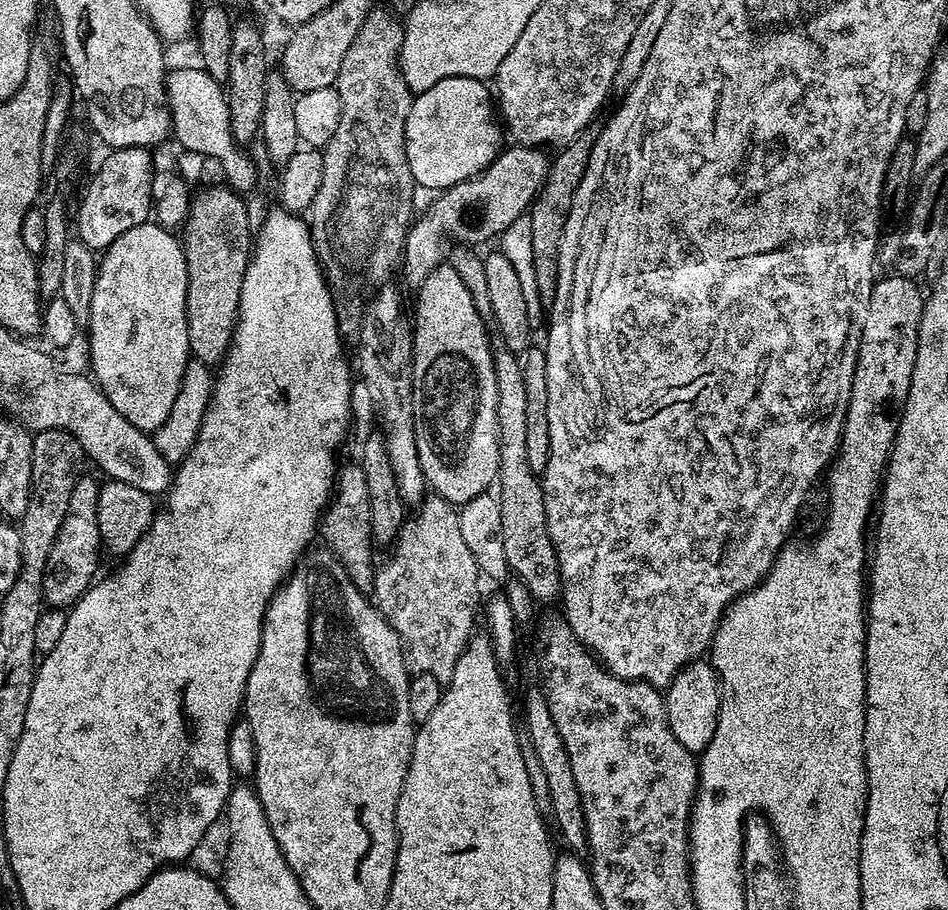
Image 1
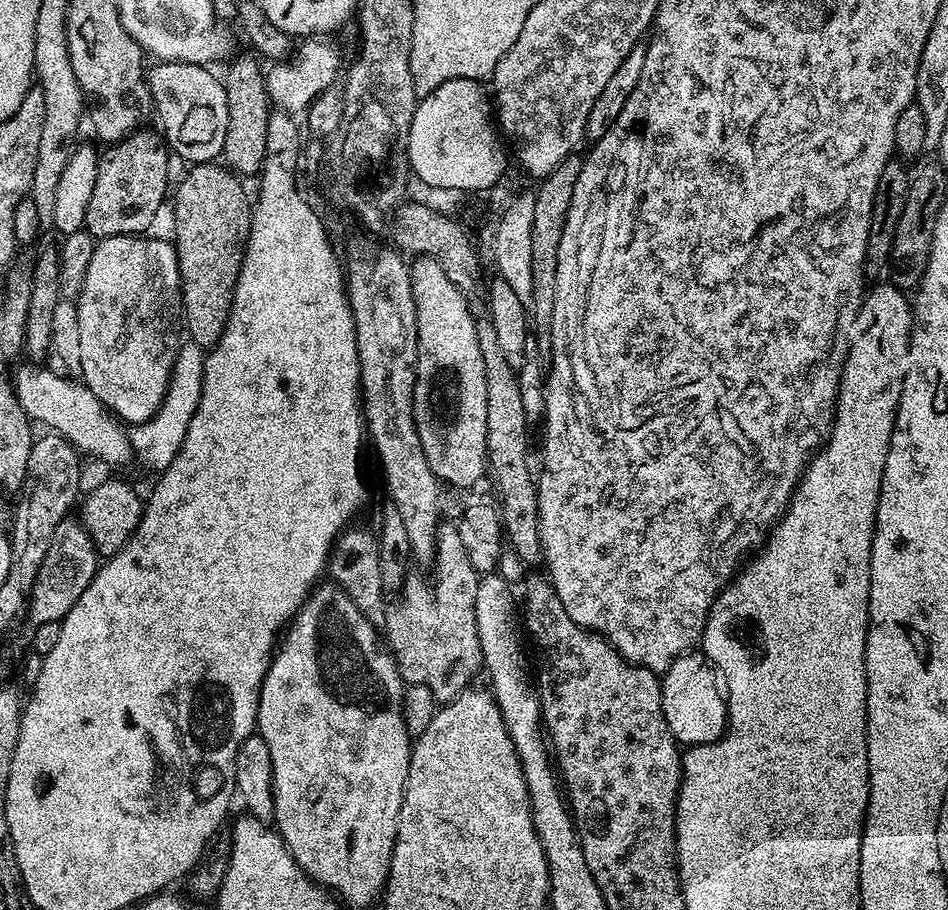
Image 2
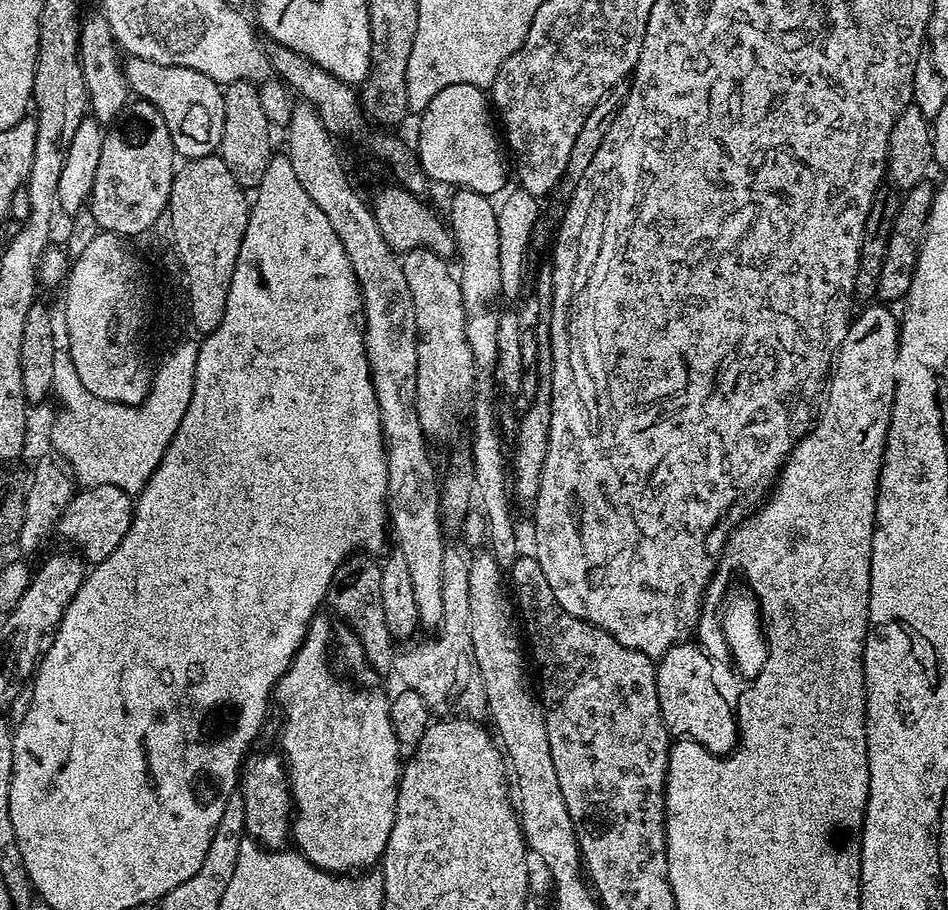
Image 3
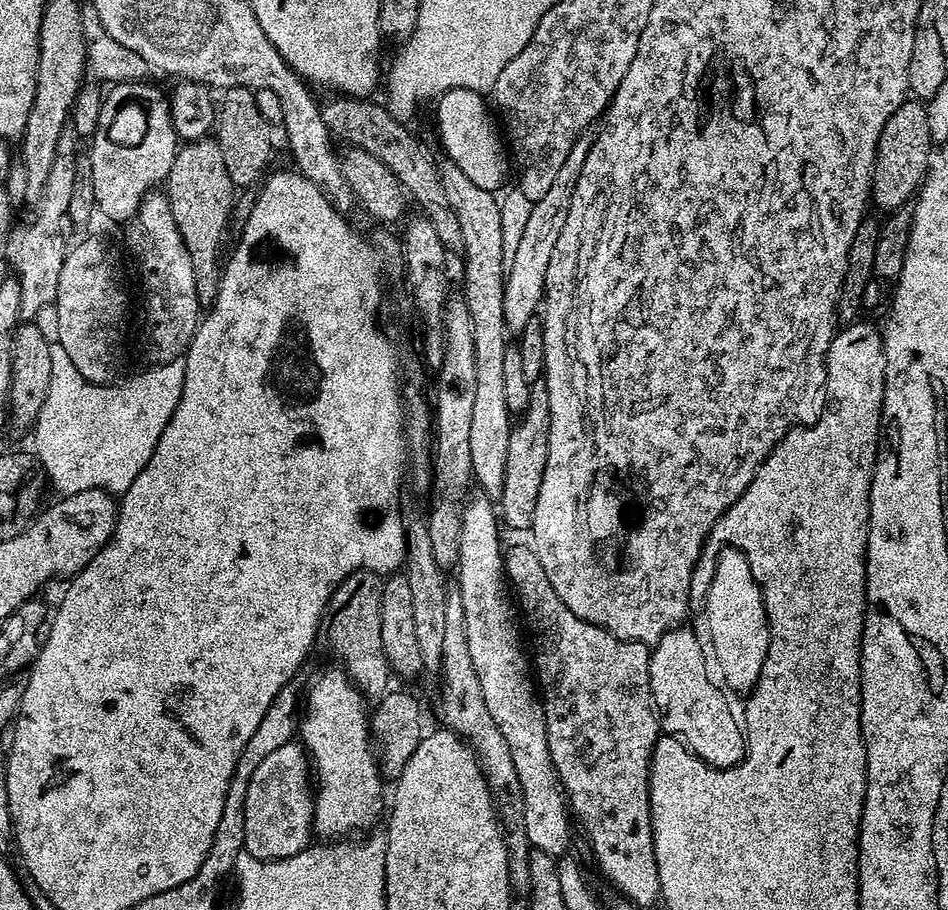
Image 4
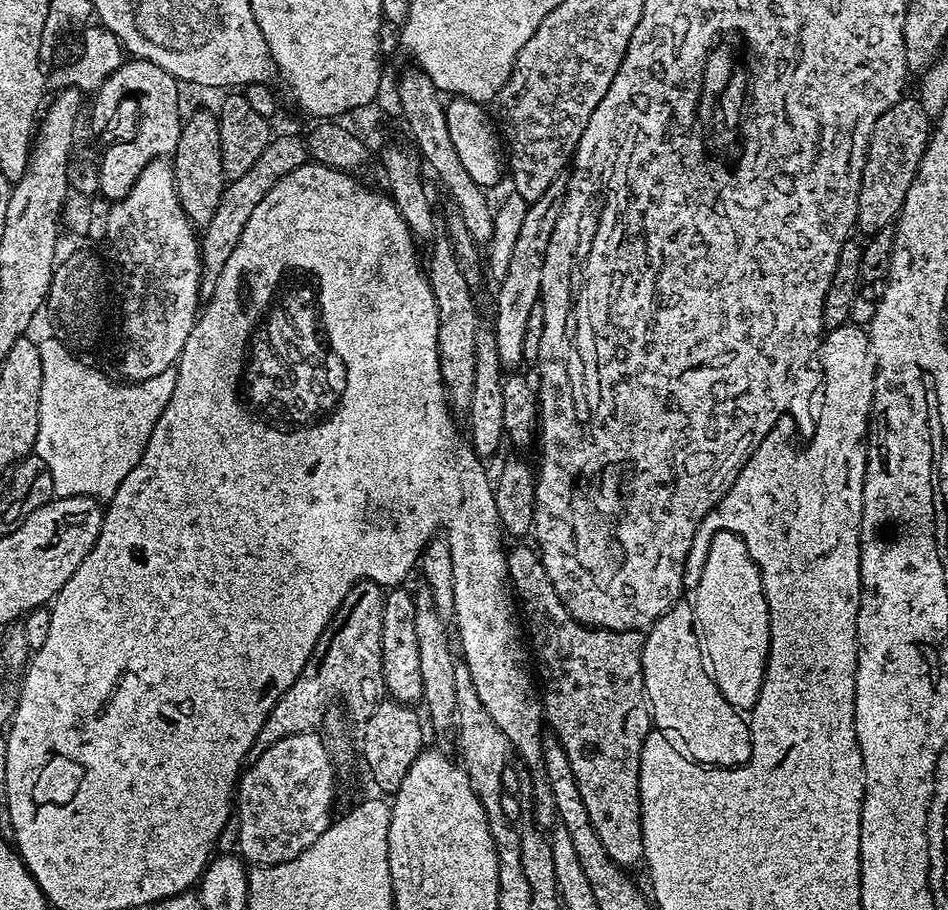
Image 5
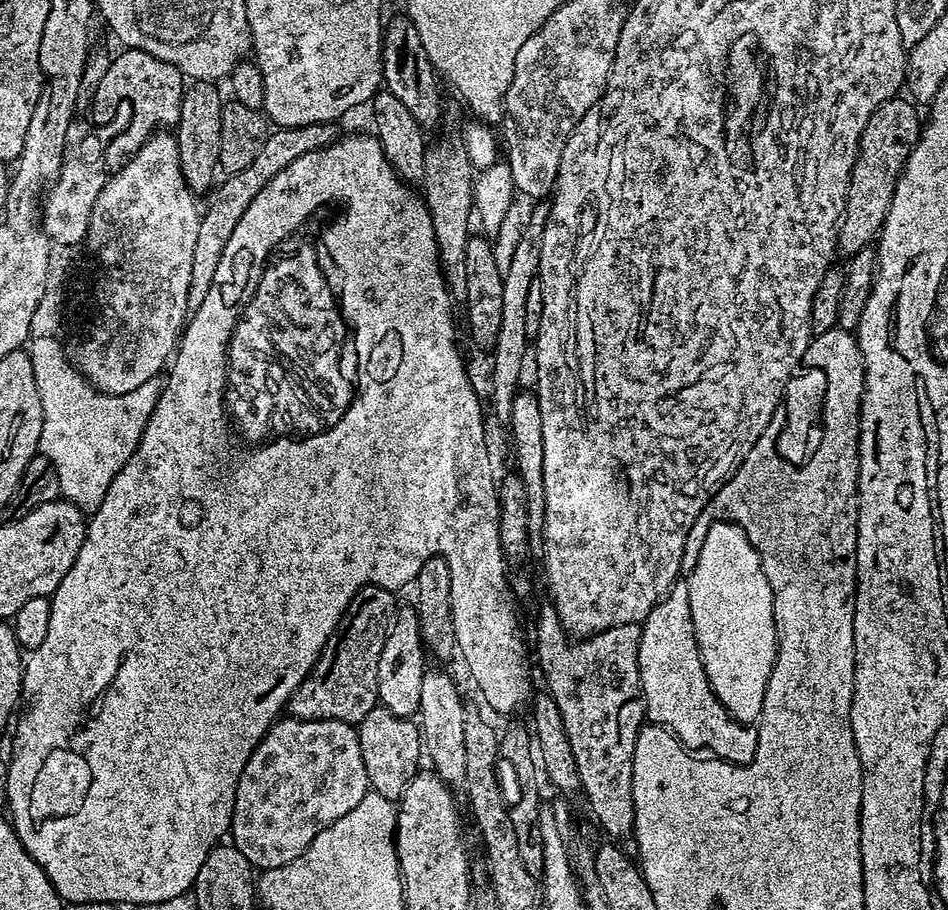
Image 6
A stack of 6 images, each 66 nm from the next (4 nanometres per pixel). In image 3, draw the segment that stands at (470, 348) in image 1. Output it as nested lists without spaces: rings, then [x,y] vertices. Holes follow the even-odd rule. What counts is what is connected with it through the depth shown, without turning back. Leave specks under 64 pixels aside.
[[[415,248],[403,253],[400,265],[402,274],[406,274],[406,286],[410,286],[410,302],[414,302],[414,322],[416,323],[416,349],[418,350],[418,386],[416,387],[416,409],[418,410],[418,422],[422,422],[422,430],[429,441],[448,440],[456,432],[456,420],[460,412],[467,413],[470,408],[470,397],[473,395],[473,385],[476,382],[476,367],[474,358],[470,354],[470,342],[466,340],[466,314],[462,306],[462,290],[459,279],[448,269],[449,261],[445,257],[431,252],[428,248]]]

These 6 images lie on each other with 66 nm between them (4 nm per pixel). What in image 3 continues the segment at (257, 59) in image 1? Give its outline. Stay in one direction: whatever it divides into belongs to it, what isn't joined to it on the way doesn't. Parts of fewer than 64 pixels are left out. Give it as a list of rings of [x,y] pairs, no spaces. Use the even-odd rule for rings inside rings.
[[[236,80],[223,89],[225,104],[225,126],[222,129],[221,144],[218,154],[222,162],[230,169],[230,174],[245,190],[259,188],[266,166],[270,166],[274,155],[272,132],[266,113],[262,110],[260,89],[253,81]]]

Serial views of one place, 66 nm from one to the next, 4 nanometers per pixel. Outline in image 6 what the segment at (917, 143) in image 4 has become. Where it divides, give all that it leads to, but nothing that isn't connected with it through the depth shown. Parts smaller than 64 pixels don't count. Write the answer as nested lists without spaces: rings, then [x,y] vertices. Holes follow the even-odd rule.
[[[893,98],[887,100],[878,110],[870,114],[866,130],[860,139],[856,165],[848,187],[848,201],[844,204],[844,214],[838,226],[838,248],[845,257],[869,247],[879,237],[890,202],[898,186],[898,178],[904,173],[906,162],[920,140],[922,116],[911,99]]]

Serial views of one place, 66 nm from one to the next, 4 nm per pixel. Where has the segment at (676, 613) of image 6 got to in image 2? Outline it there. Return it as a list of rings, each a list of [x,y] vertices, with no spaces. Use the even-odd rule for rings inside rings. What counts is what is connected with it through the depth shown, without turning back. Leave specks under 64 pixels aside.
[[[689,650],[679,656],[663,672],[660,689],[666,726],[670,726],[670,734],[681,745],[713,744],[723,736],[728,727],[726,696],[718,683],[716,669],[709,664],[703,651]]]

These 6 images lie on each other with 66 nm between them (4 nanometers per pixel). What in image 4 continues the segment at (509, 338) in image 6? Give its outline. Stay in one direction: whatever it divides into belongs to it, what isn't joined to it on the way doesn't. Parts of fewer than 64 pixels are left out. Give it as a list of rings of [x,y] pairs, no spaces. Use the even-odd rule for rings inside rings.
[[[591,131],[580,135],[570,146],[570,154],[566,154],[566,162],[558,170],[554,183],[542,198],[533,203],[530,218],[523,230],[515,249],[513,261],[506,268],[504,293],[502,294],[502,314],[506,320],[508,332],[519,334],[530,322],[530,318],[541,311],[544,303],[544,289],[549,283],[548,271],[553,271],[550,254],[554,254],[554,246],[558,243],[558,234],[562,234],[562,225],[566,223],[566,214],[570,214],[570,198],[574,198],[574,186],[578,186],[578,178],[582,174],[582,166],[586,162],[586,154],[594,139]]]

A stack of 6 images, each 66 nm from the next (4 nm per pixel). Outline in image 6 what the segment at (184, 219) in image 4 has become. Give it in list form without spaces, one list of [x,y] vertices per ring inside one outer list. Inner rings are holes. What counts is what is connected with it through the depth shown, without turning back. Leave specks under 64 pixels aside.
[[[196,82],[185,91],[180,107],[180,120],[174,126],[178,156],[182,174],[188,189],[194,194],[207,193],[217,179],[220,168],[220,147],[222,146],[222,110],[220,92],[215,83]],[[216,176],[216,177],[215,177]],[[213,179],[213,180],[212,180]]]

